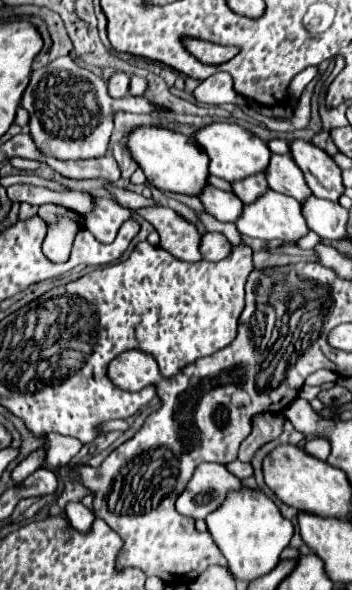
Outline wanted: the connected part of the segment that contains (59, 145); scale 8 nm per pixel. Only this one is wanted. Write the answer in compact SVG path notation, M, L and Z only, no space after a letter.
M69 56L57 58L49 62L45 68L35 70L31 74L31 82L23 94L23 108L29 112L29 132L33 136L35 146L39 152L53 156L57 160L87 160L87 158L101 158L109 150L109 138L113 132L113 116L115 112L123 110L123 106L131 106L131 112L137 114L149 114L155 112L155 106L139 96L123 96L123 98L111 98L107 94L107 84L93 72L77 66Z

